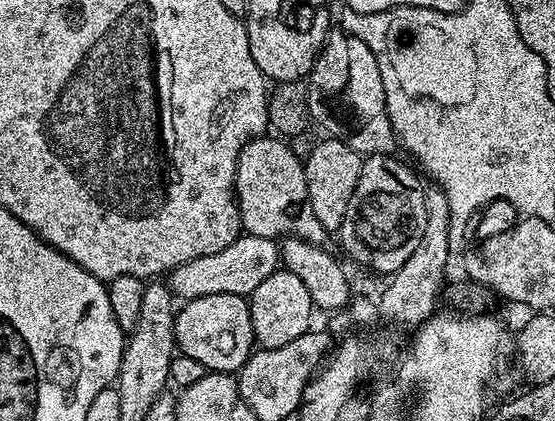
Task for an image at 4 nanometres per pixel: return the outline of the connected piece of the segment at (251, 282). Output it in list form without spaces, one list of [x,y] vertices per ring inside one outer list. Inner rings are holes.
[[[244,233],[239,239],[235,239],[222,253],[214,253],[206,257],[198,257],[194,261],[186,261],[178,265],[174,270],[167,272],[166,282],[172,289],[173,296],[181,300],[197,299],[207,295],[218,293],[230,293],[231,295],[249,296],[274,273],[282,263],[282,247],[277,240],[266,237],[254,237]]]

